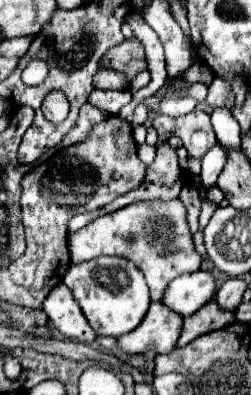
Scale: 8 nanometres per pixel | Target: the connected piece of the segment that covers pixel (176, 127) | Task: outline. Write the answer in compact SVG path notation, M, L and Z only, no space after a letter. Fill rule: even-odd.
M192 110L190 114L172 118L172 116L158 116L154 120L154 128L160 140L170 140L178 136L192 158L202 158L212 146L217 144L216 134L210 124L210 114L196 114L204 110Z

